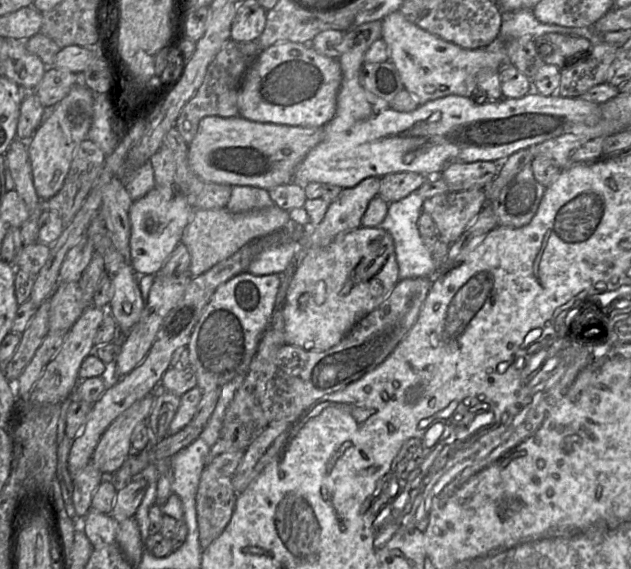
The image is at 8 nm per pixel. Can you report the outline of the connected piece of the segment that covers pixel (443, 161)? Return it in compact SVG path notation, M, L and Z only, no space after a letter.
M376 20L368 23L364 23L359 26L352 26L347 31L344 32L344 38L340 45L340 56L338 58L341 72L342 72L342 81L336 98L336 112L334 117L326 123L324 128L324 138L322 141L317 144L313 149L309 151L306 157L302 162L296 167L293 176L292 182L300 185L306 185L310 182L318 182L321 184L332 184L339 186L341 188L351 188L356 186L362 180L369 177L383 177L390 173L397 172L415 172L418 174L425 175L427 178L431 176L440 175L440 173L451 163L464 162L472 163L476 161L492 161L501 163L511 154L521 150L527 149L536 144L542 143L551 138L560 136L565 133L571 133L572 130L580 127L594 127L602 119L600 105L593 102L586 101L581 97L565 98L557 94L551 96L542 96L541 94L532 90L532 81L531 81L531 92L526 94L521 98L502 98L498 101L488 101L486 103L475 103L471 97L463 97L459 95L448 95L442 98L428 101L424 104L420 104L415 110L411 112L399 112L392 109L388 102L379 98L378 96L372 94L366 90L360 83L360 70L364 63L363 57L365 52L369 49L371 44L381 38L382 33L382 21Z

